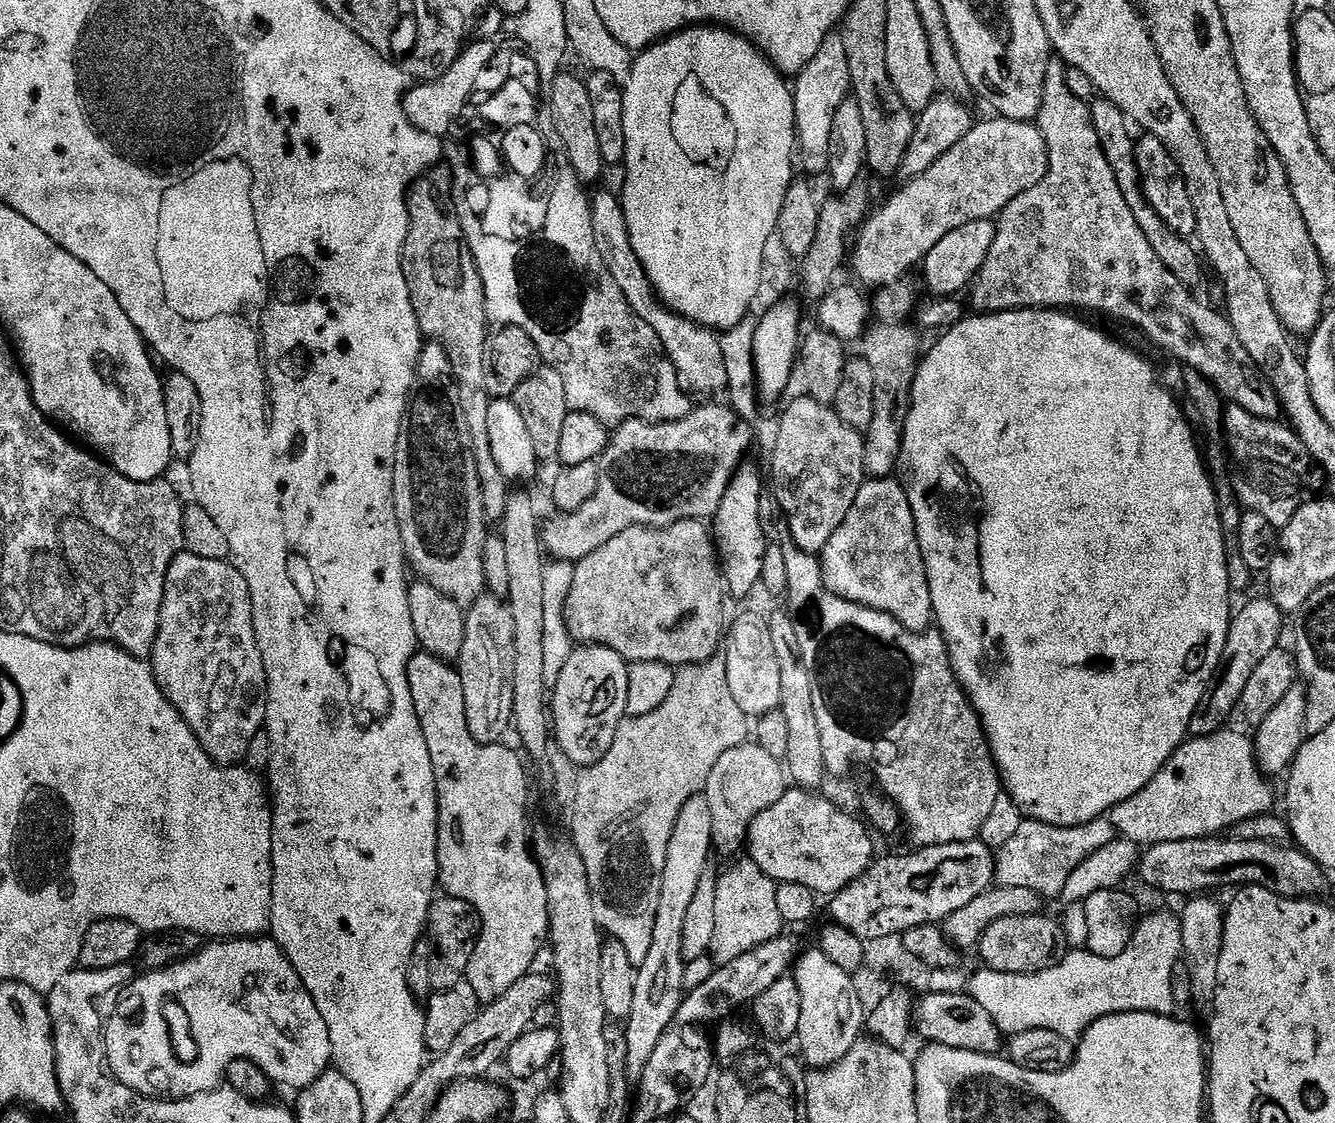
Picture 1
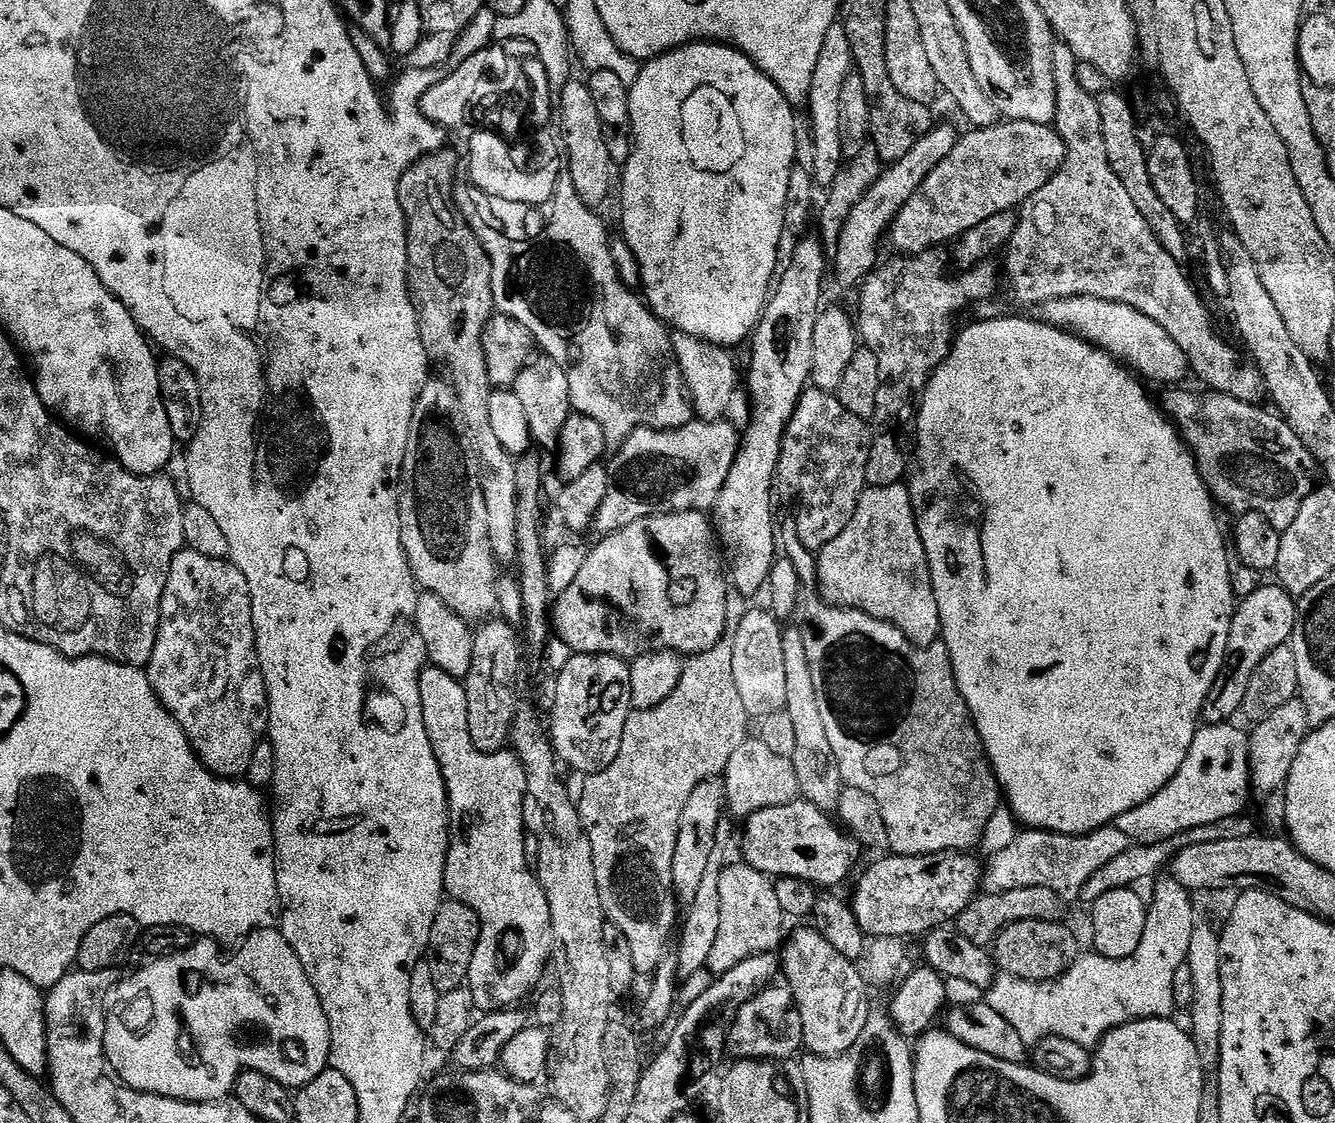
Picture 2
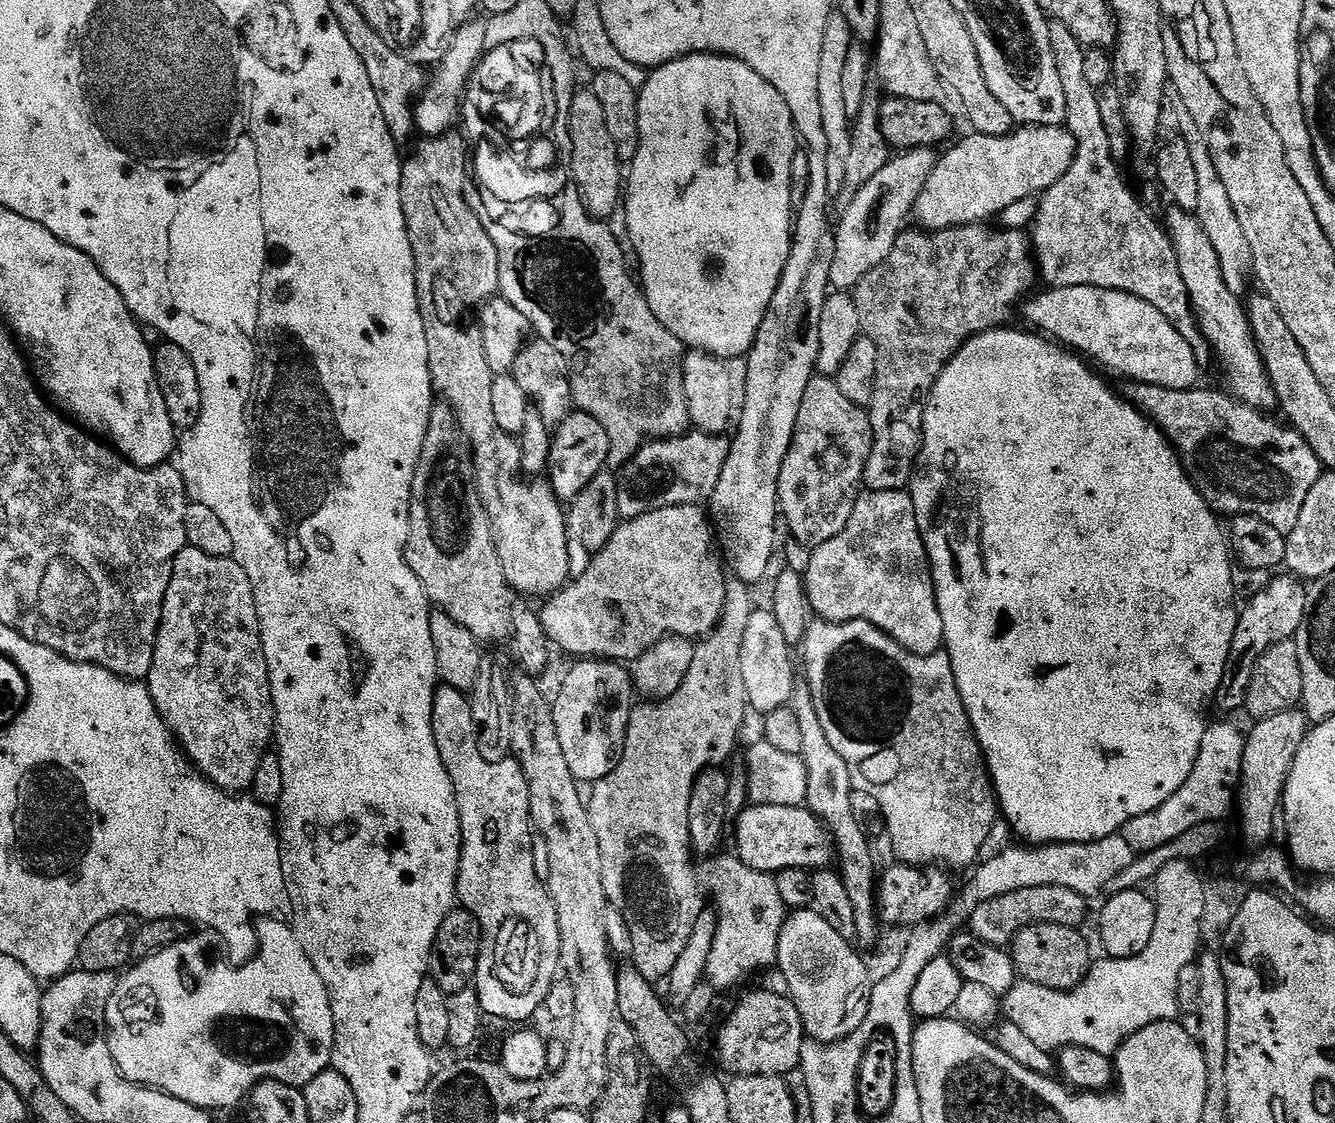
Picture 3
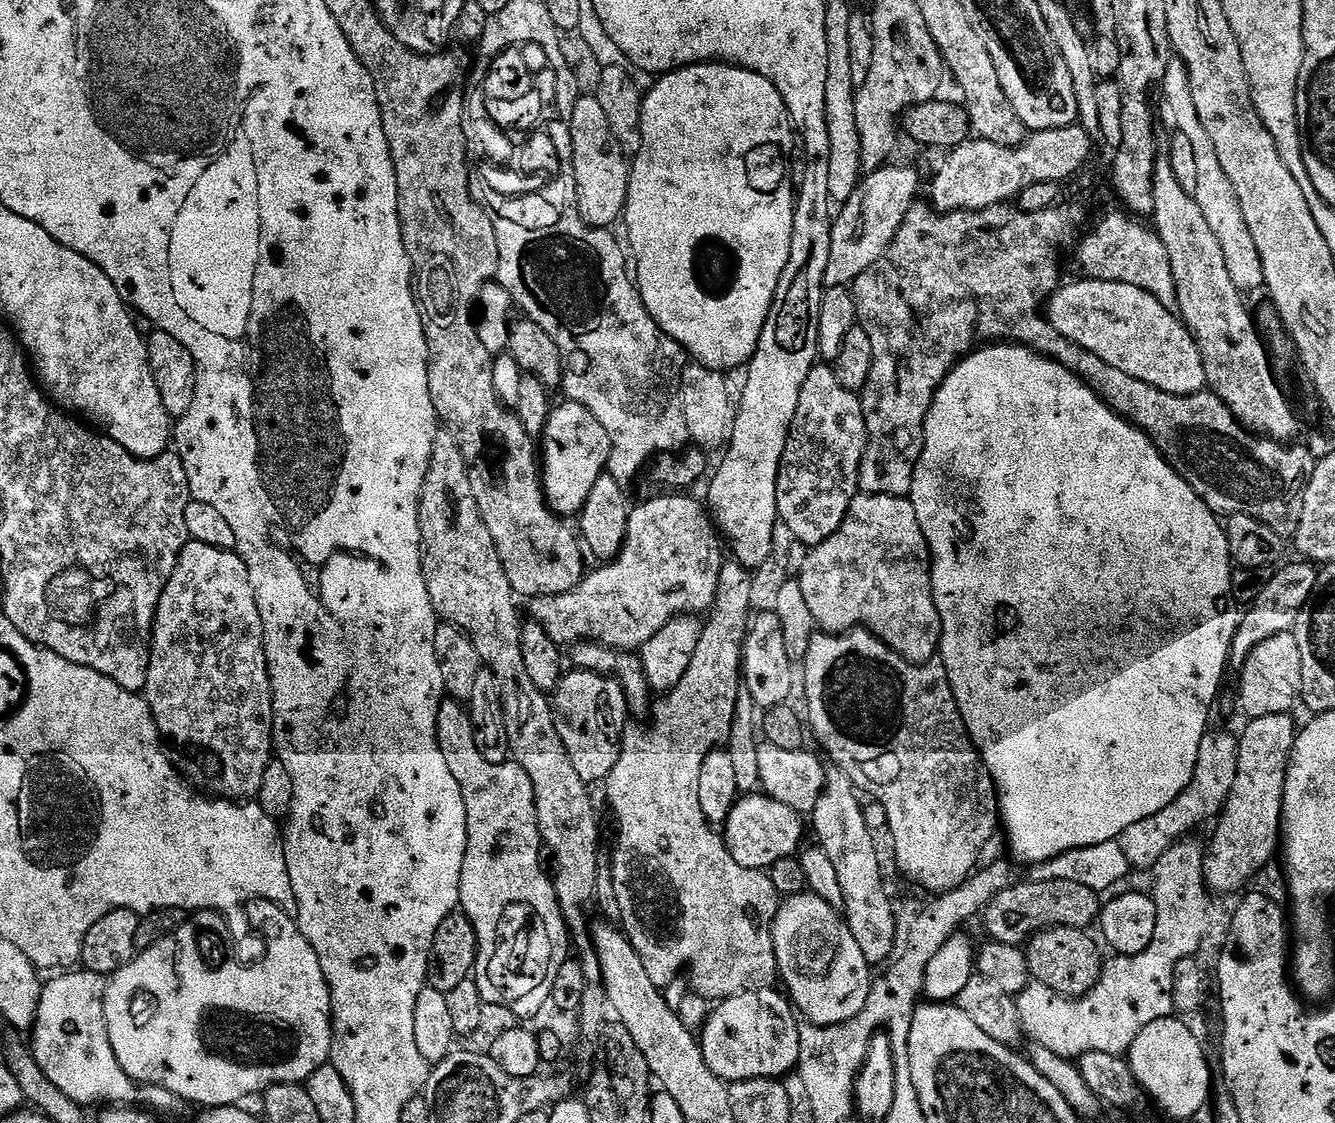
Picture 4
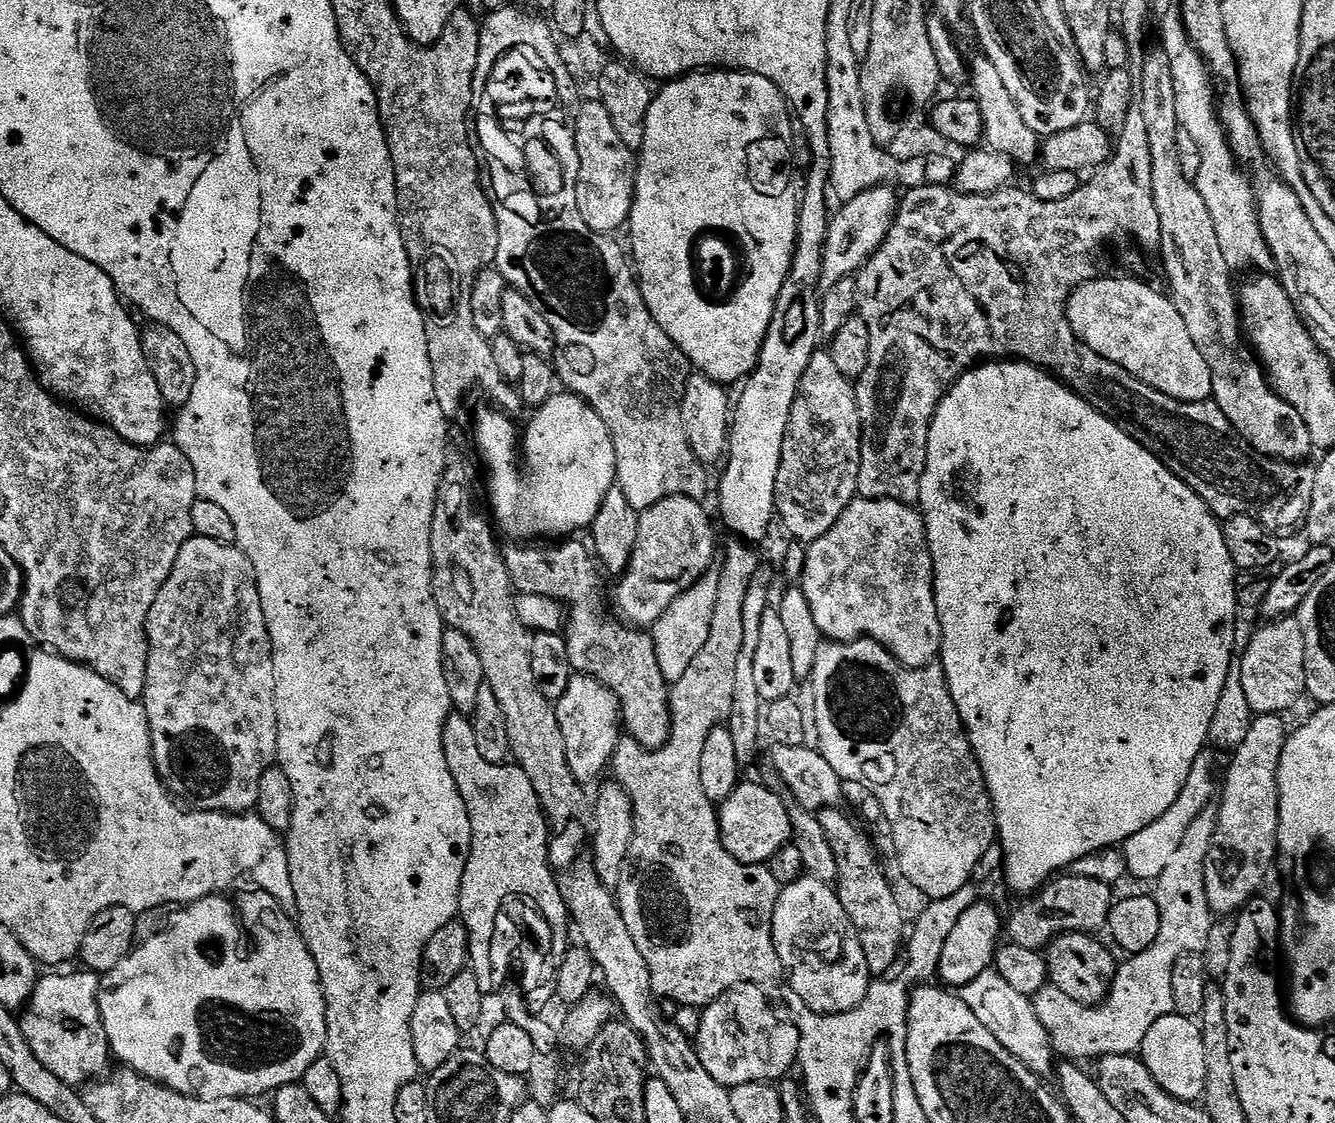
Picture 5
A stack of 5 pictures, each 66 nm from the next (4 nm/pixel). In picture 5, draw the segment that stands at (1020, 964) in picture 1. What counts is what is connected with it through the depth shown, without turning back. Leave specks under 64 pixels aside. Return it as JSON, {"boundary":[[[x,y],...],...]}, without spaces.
{"boundary":[[[1065,932],[1063,936],[1055,937],[1046,949],[1051,987],[1089,1008],[1096,1008],[1106,1001],[1118,967],[1111,952],[1096,939],[1086,932]]]}

